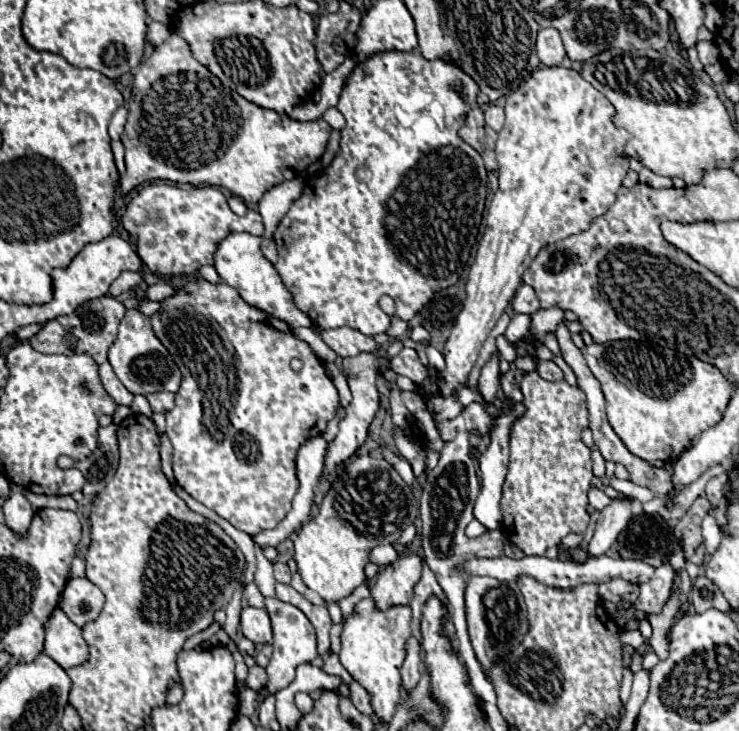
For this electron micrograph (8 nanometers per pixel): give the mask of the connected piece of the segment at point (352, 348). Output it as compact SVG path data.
M352 327L318 329L318 335L338 357L352 357L362 351L374 351L378 347L372 337L360 333L358 329L352 329Z

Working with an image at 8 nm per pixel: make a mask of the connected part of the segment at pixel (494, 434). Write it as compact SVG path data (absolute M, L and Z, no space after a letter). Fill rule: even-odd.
M518 401L514 407L510 407L506 413L500 413L490 429L490 445L488 449L480 455L478 465L480 465L480 497L476 499L474 505L474 517L486 527L486 531L496 531L502 527L502 507L500 507L500 497L502 497L502 483L506 475L506 465L508 465L508 441L510 441L510 431L512 425L526 413L524 401Z

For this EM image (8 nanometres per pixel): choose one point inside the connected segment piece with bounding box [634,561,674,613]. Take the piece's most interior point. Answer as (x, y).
(653, 594)

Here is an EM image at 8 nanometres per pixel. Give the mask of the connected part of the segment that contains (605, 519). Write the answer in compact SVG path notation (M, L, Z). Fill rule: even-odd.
M618 497L608 507L604 507L596 523L596 533L588 543L588 553L596 557L604 555L616 541L618 533L628 525L630 517L632 517L632 499L628 497Z

